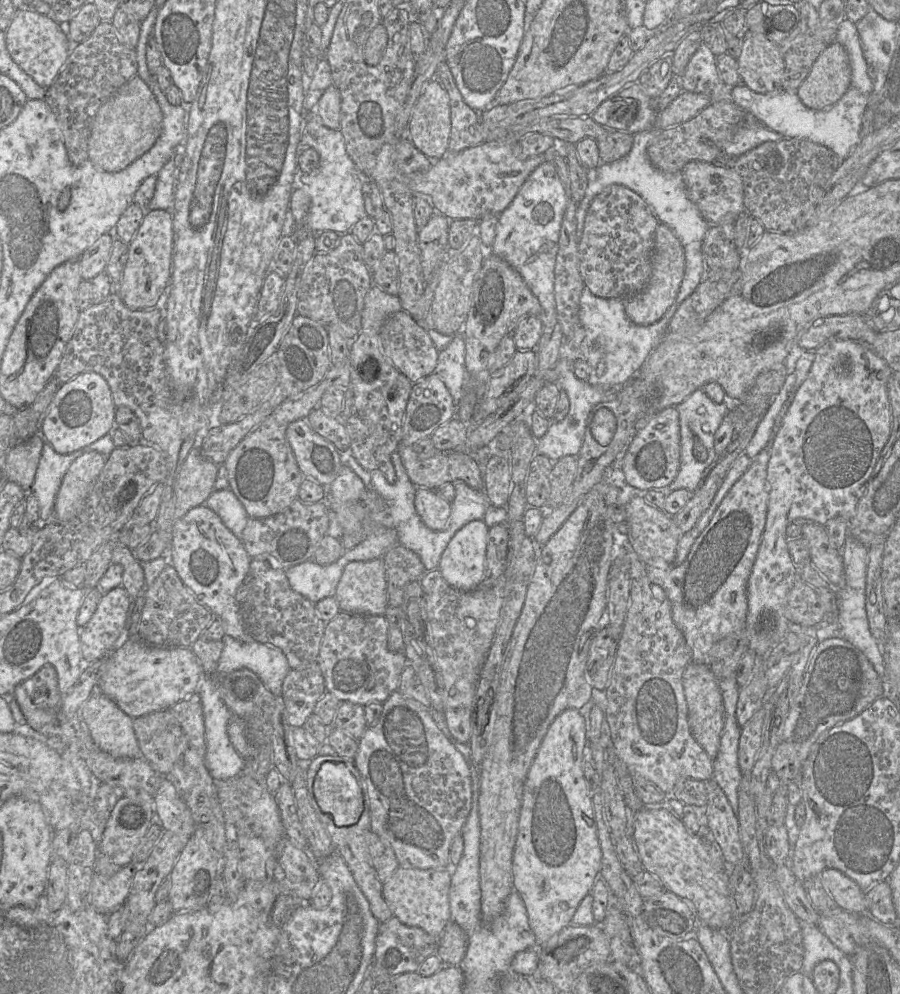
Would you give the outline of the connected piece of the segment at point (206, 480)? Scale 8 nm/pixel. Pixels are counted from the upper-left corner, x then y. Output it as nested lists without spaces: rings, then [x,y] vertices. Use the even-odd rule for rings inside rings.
[[[193,448],[184,461],[175,481],[174,523],[183,517],[190,509],[205,504],[215,490],[215,482],[219,465],[205,459],[199,448]]]

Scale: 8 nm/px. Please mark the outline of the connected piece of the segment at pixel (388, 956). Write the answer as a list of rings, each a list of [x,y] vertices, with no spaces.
[[[392,916],[379,925],[374,963],[390,977],[416,972],[429,955],[435,954],[437,940],[423,929],[404,925]]]

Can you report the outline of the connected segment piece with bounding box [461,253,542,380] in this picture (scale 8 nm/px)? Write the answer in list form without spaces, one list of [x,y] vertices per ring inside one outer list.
[[[487,255],[475,277],[471,306],[461,334],[465,341],[465,367],[469,377],[489,378],[488,365],[501,339],[512,334],[518,321],[525,315],[541,315],[542,307],[519,272],[503,258]]]

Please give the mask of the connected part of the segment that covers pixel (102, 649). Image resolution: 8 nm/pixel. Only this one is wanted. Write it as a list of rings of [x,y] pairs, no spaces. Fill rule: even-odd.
[[[123,586],[102,595],[91,619],[80,627],[79,640],[85,664],[107,656],[124,638],[130,602]]]

